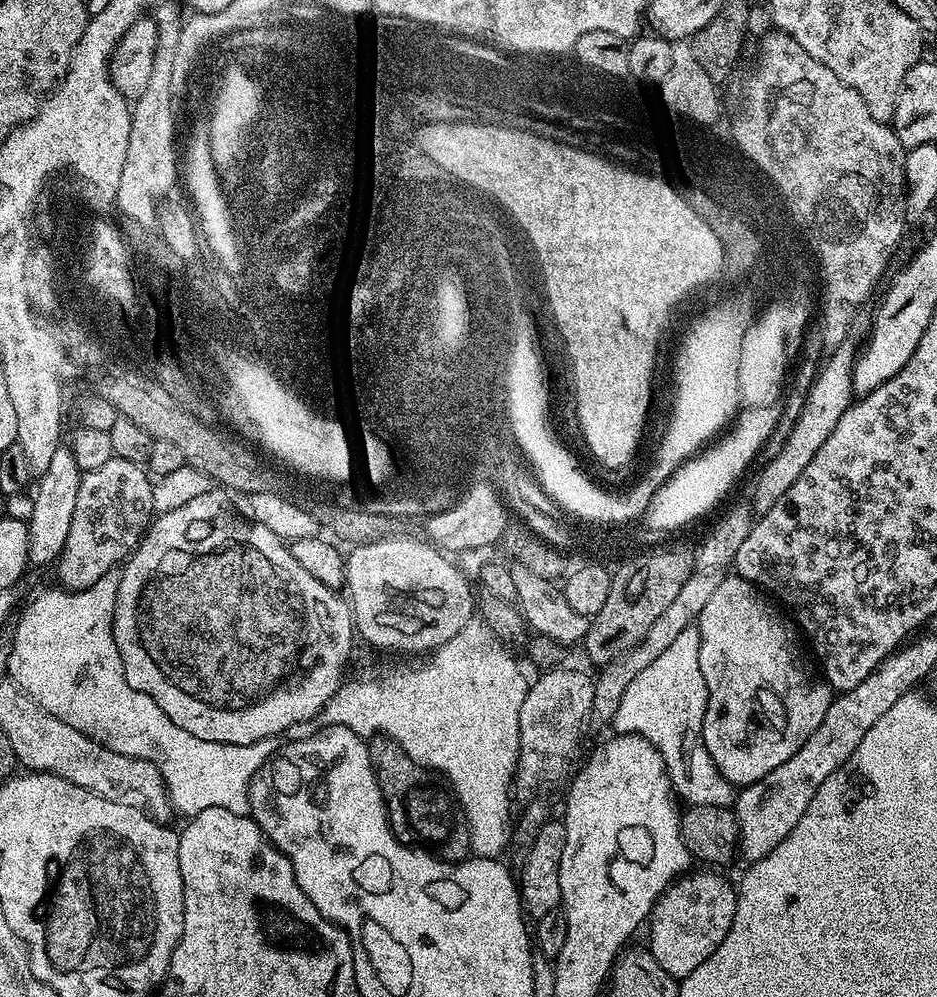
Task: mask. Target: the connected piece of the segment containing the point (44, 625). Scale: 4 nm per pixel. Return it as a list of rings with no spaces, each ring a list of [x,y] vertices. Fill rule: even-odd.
[[[113,570],[98,578],[94,586],[81,592],[59,590],[42,593],[24,613],[19,613],[20,621],[19,616],[15,621],[16,633],[10,636],[12,653],[8,655],[8,676],[25,694],[34,698],[38,706],[54,714],[54,718],[66,722],[66,726],[74,726],[74,730],[118,754],[152,761],[164,776],[168,796],[177,813],[182,812],[186,814],[185,817],[191,818],[212,806],[222,806],[234,813],[245,813],[248,808],[249,783],[257,770],[280,751],[281,739],[271,736],[254,743],[206,742],[203,735],[196,735],[183,723],[180,725],[180,722],[166,718],[154,698],[134,690],[134,686],[126,682],[112,629],[119,585],[120,572]]]

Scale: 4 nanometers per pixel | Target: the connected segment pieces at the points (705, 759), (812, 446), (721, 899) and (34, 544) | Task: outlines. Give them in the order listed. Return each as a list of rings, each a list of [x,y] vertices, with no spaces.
[[[699,627],[682,630],[674,643],[662,650],[662,654],[626,686],[626,694],[622,694],[622,702],[618,702],[614,728],[626,736],[646,738],[656,747],[658,754],[662,754],[673,793],[685,805],[726,808],[735,801],[736,792],[734,786],[722,778],[718,766],[714,766],[702,738],[708,691],[698,662],[699,649]]]
[[[848,350],[838,351],[823,361],[824,369],[817,374],[816,381],[813,382],[812,389],[805,398],[804,405],[801,406],[800,413],[797,414],[796,421],[793,422],[792,429],[784,440],[784,449],[761,470],[760,477],[756,480],[756,493],[753,494],[751,503],[757,513],[768,512],[770,506],[784,499],[790,486],[798,482],[798,474],[802,474],[802,470],[810,466],[810,458],[814,458],[814,454],[822,450],[822,442],[826,442],[826,438],[834,434],[838,418],[842,418],[842,414],[846,414],[846,410],[854,402],[852,371],[855,366],[856,356],[848,353]]]
[[[700,870],[681,875],[672,881],[660,895],[654,907],[648,928],[647,951],[670,974],[681,981],[685,976],[694,974],[710,954],[720,950],[722,938],[730,934],[734,922],[737,889],[716,870]]]
[[[61,446],[54,450],[50,466],[39,473],[35,481],[36,493],[32,496],[32,513],[26,516],[28,525],[28,562],[34,569],[44,568],[59,561],[66,546],[66,534],[70,534],[70,522],[74,518],[74,502],[78,498],[78,486],[81,478],[78,462],[74,462],[71,447]]]

